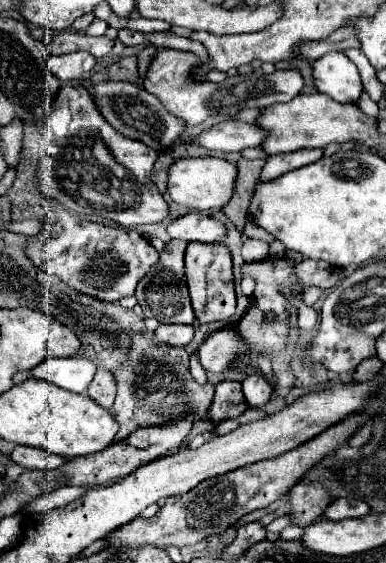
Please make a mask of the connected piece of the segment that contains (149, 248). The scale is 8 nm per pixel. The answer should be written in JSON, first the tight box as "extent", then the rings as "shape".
{"extent":[27,211,157,303],"shape":[[[51,211],[43,219],[43,231],[29,237],[27,253],[35,265],[57,275],[69,287],[99,301],[117,303],[135,293],[137,283],[157,261],[155,247],[133,229],[113,229],[89,223],[69,211]]]}

